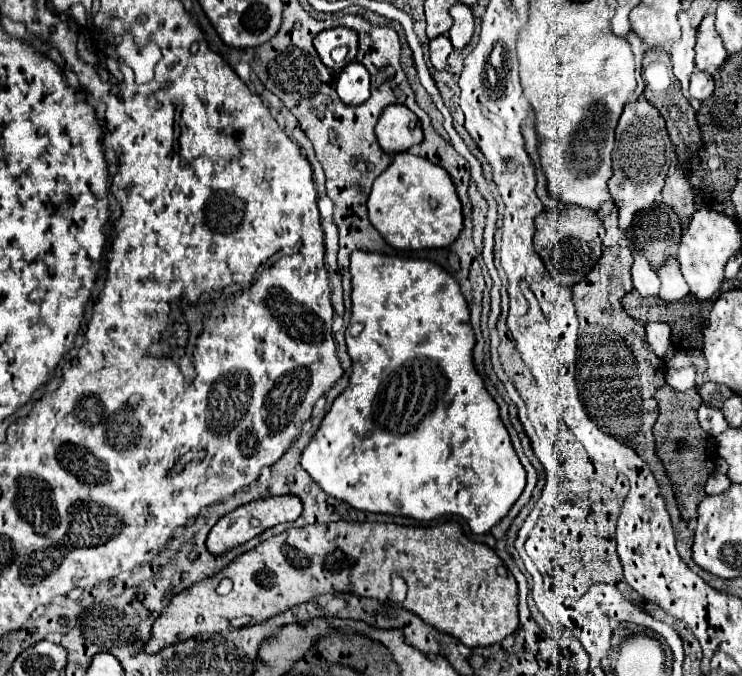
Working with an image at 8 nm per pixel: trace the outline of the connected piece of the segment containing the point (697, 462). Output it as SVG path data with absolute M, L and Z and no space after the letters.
M662 385L656 391L656 403L658 403L658 419L654 423L654 439L656 439L656 455L666 467L666 475L674 487L674 495L678 501L678 509L684 521L696 519L696 507L702 501L706 479L712 475L716 463L716 449L714 439L708 435L698 419L698 407L702 405L700 395L694 389L688 389L684 393L676 393L674 389L668 389L668 385Z

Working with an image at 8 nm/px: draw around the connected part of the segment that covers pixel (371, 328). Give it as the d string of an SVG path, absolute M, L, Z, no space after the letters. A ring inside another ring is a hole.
M354 251L350 259L350 273L352 273L352 321L362 323L362 331L356 337L346 339L348 355L352 359L352 375L346 391L334 401L332 409L326 413L324 421L320 423L318 433L312 437L308 447L302 453L302 467L310 473L310 477L332 497L346 501L354 509L370 511L370 513L384 513L384 515L404 515L416 521L430 521L442 515L460 515L470 525L472 533L482 535L488 533L516 503L526 487L526 471L512 447L510 435L500 419L498 405L490 397L484 387L482 377L474 367L472 349L476 345L474 331L470 327L470 309L460 293L458 281L440 265L428 259L408 259L398 255L382 255L372 251Z

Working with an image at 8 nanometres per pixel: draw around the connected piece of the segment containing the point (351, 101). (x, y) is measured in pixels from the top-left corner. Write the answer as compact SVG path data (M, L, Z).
M352 61L340 71L338 95L346 105L362 105L370 97L370 75L362 63Z

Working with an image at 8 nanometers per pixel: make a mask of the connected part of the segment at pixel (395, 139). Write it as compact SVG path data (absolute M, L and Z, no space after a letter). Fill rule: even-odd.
M396 103L382 111L376 125L376 137L386 153L400 153L422 141L422 127L406 105Z

